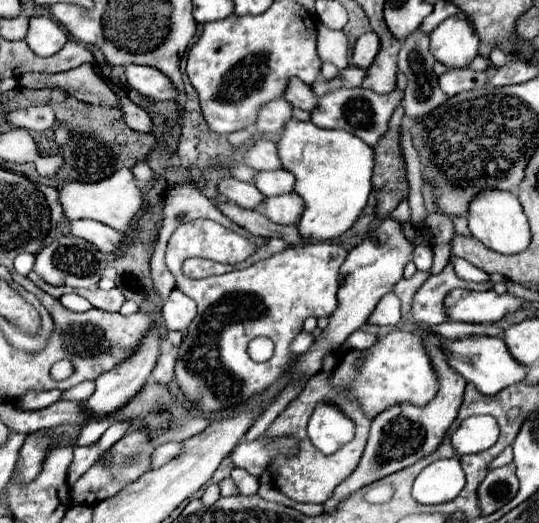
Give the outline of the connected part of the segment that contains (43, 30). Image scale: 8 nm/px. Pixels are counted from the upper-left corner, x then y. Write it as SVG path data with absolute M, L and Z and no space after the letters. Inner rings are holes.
M31 17L31 27L27 33L25 43L37 53L37 55L55 55L63 43L67 43L67 33L49 17Z

